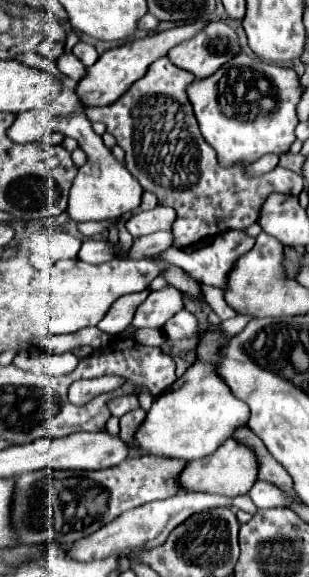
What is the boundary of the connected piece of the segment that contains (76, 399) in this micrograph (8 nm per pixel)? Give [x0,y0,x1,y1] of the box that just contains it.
[68,377,123,405]

